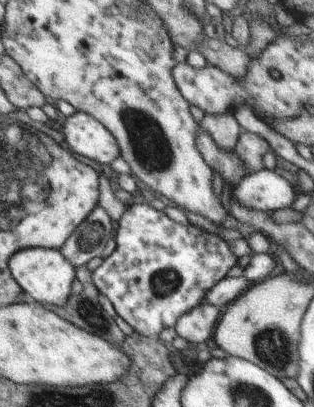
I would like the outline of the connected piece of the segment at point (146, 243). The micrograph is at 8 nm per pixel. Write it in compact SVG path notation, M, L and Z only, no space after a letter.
M132 203L118 223L114 235L116 248L92 271L92 282L99 293L109 299L116 315L129 323L135 332L151 340L157 340L163 328L173 328L180 315L201 304L204 295L238 263L239 257L231 251L230 243L223 238L193 224L179 225L165 212L158 211L151 205Z

